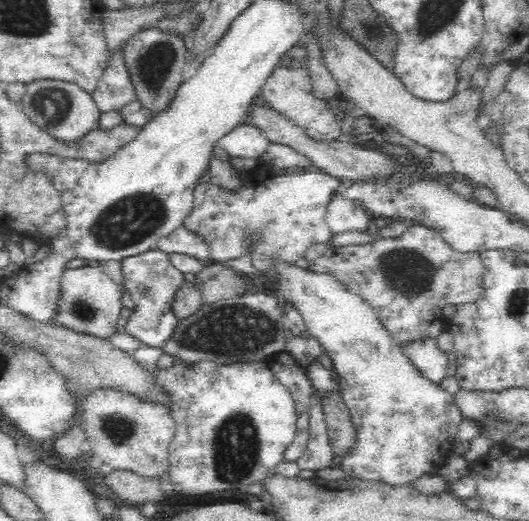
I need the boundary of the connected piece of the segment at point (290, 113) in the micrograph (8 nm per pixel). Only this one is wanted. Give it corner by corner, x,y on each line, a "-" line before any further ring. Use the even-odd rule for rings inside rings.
300,44
284,54
282,60
278,60
278,66
268,76
264,90
264,102
268,102
278,114
284,114
286,118
294,120
310,140
318,142
334,142
342,134
342,126
336,124
332,112
326,108
326,102
312,96
312,80
310,70
306,68
306,48

